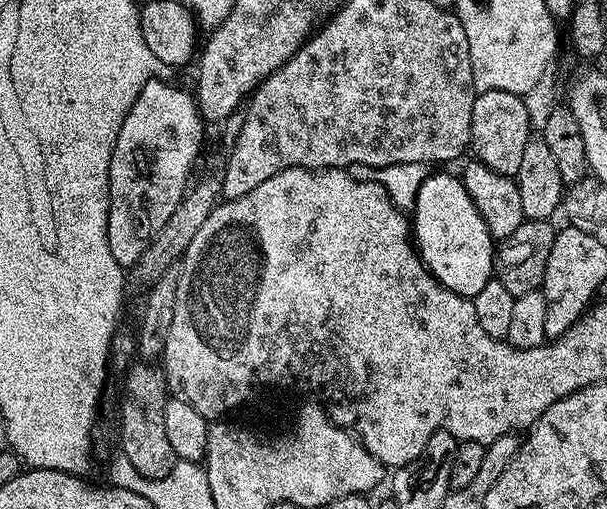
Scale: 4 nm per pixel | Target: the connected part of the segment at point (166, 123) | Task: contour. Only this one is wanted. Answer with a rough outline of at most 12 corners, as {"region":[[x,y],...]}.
{"region":[[149,81],[111,155],[107,243],[136,265],[184,199],[207,128]]}

